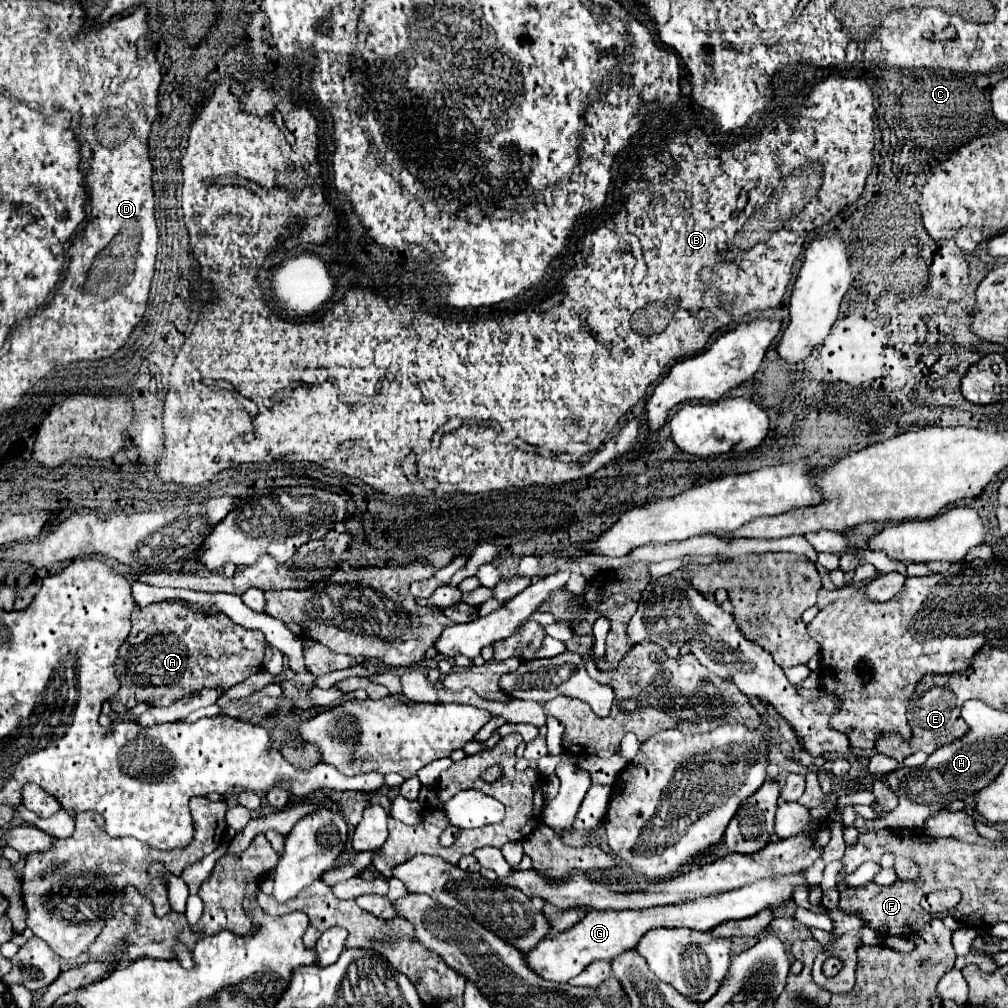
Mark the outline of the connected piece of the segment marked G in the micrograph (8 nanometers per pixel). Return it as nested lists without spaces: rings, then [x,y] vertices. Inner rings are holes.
[[[804,870],[798,874],[782,876],[782,878],[762,878],[738,890],[722,892],[718,896],[696,898],[686,904],[652,906],[652,908],[642,908],[642,910],[588,910],[586,916],[578,924],[574,924],[570,930],[564,930],[562,934],[556,934],[554,938],[544,938],[542,942],[538,942],[538,946],[528,952],[528,962],[538,974],[542,974],[542,978],[550,982],[568,982],[594,960],[614,960],[618,954],[634,950],[634,946],[638,944],[638,938],[642,938],[646,930],[652,930],[658,926],[662,928],[686,926],[686,928],[710,932],[722,922],[744,920],[744,918],[756,916],[764,908],[784,906],[792,898],[792,892],[798,886],[810,888]]]

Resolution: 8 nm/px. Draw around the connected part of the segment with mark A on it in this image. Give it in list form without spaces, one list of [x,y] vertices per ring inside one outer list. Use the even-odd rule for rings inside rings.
[[[154,602],[148,606],[134,606],[132,630],[126,642],[120,646],[120,656],[116,660],[116,678],[120,680],[120,690],[112,696],[110,704],[118,710],[132,710],[138,702],[154,702],[156,706],[170,706],[174,700],[198,692],[206,686],[230,686],[246,680],[252,672],[262,670],[264,656],[264,634],[258,630],[248,630],[234,624],[222,612],[192,612],[180,602]]]

